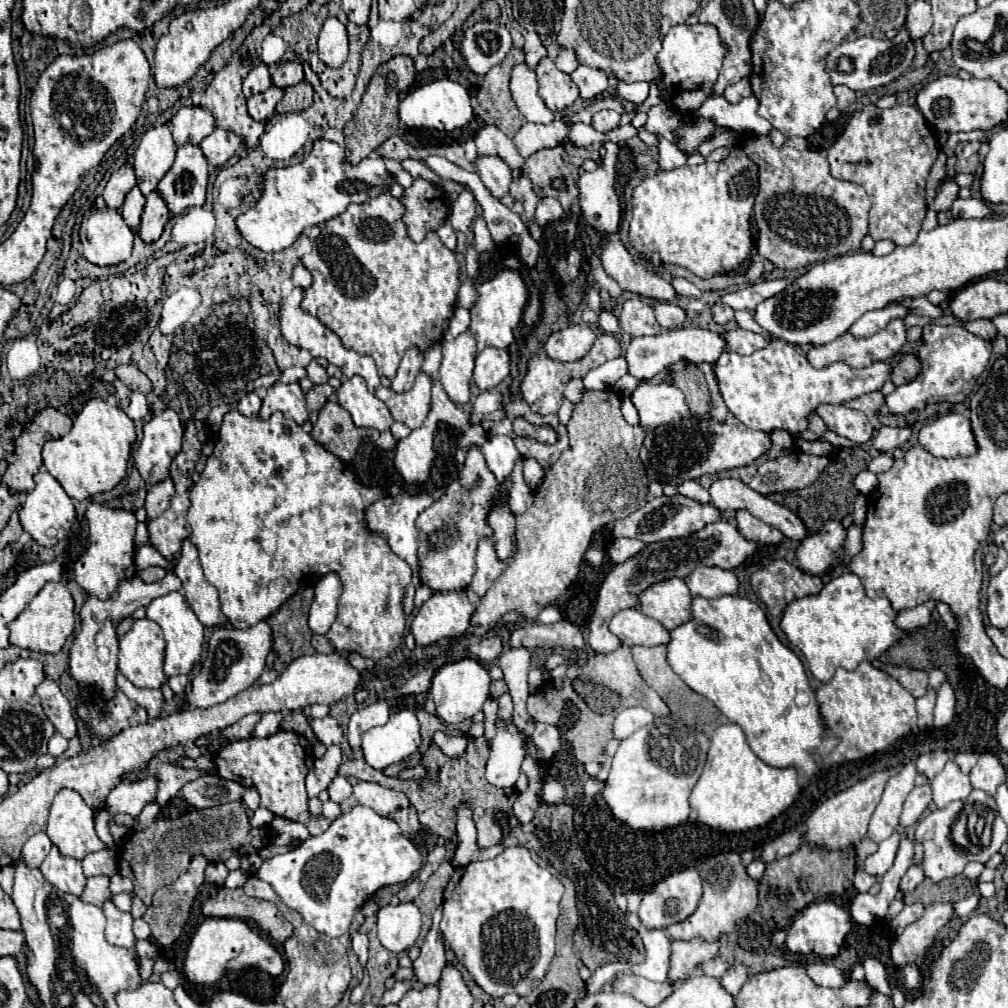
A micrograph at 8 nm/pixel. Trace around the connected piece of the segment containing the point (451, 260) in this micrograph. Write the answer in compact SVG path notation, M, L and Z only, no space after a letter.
M379 194L363 204L351 204L343 214L323 224L313 250L301 258L313 274L313 284L307 288L301 302L303 310L311 312L331 328L345 348L373 356L379 374L391 380L395 378L397 366L409 346L427 350L433 342L443 338L459 290L457 256L441 244L435 232L427 234L421 244L411 242L405 224L401 222L401 214L403 204L391 194Z

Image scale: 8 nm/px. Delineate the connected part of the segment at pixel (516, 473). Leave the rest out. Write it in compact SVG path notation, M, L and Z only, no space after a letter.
M517 462L513 470L513 486L509 492L509 508L511 512L515 512L515 516L523 514L533 504L533 490L525 484L521 468L523 468L521 462Z

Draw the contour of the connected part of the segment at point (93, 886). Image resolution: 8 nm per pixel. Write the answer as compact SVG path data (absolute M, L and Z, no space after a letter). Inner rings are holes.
M93 876L87 878L87 886L81 894L83 902L95 904L95 906L103 906L107 900L111 900L111 892L109 892L109 876Z

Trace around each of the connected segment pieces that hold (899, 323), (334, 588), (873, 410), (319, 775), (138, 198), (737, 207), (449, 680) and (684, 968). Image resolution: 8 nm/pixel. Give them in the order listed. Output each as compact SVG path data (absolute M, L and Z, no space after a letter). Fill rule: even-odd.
M891 320L887 328L883 328L871 338L857 339L849 332L845 332L831 344L811 348L807 352L807 360L815 368L825 368L837 360L843 360L853 368L863 368L873 362L895 358L903 344L905 344L905 324L903 320Z
M335 574L323 576L315 586L315 598L309 610L309 628L315 634L327 634L337 616L341 580Z
M871 392L871 394L865 394L865 396L861 396L861 398L855 398L855 400L847 402L845 406L865 412L865 414L869 416L869 422L873 424L873 428L879 430L879 428L881 428L881 422L877 420L877 412L879 412L883 400L885 400L885 396L883 396L881 392Z
M327 746L325 756L316 759L307 774L305 785L309 798L317 796L321 790L325 790L331 784L331 780L337 776L339 764L341 764L341 748Z
M135 186L135 188L125 196L125 202L123 202L123 206L121 206L121 214L123 214L125 222L127 222L133 230L139 228L139 220L141 220L143 206L145 206L145 196L143 196L141 190Z
M741 148L735 152L737 154L729 154L729 158L721 162L703 162L699 166L681 166L669 172L657 172L633 188L633 218L629 226L633 248L641 252L651 264L671 262L687 268L701 278L711 278L715 274L725 274L737 268L749 256L753 246L749 218L753 214L755 188L759 188L759 182L757 166Z
M463 658L445 664L443 668L437 670L437 674L431 680L431 694L437 706L437 716L447 724L457 724L475 716L483 708L483 702L489 698L489 684L491 678L487 670L475 658Z
M699 936L695 940L673 940L669 980L681 982L689 978L703 960L717 956L719 946L721 946L721 940L707 942L707 940L699 940Z

